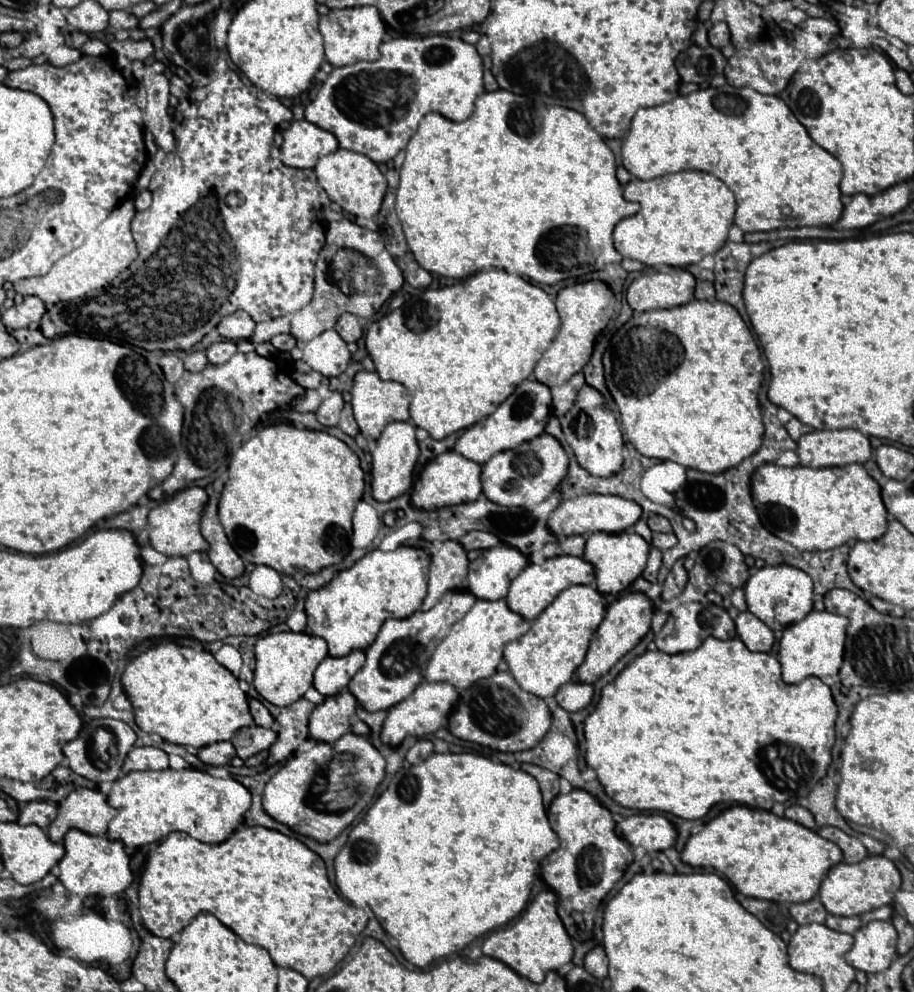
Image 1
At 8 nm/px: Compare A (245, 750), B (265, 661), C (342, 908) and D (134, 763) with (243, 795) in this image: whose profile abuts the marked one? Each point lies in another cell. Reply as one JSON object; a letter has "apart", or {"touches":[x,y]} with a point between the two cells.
{"A":"apart","B":"apart","C":{"touches":[196,838]},"D":{"touches":[144,769]}}

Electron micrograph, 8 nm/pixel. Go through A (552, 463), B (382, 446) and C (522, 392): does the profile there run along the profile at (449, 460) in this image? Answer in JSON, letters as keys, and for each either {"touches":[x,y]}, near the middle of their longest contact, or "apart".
{"A":{"touches":[480,479]},"B":{"touches":[412,483]},"C":{"touches":[466,458]}}

